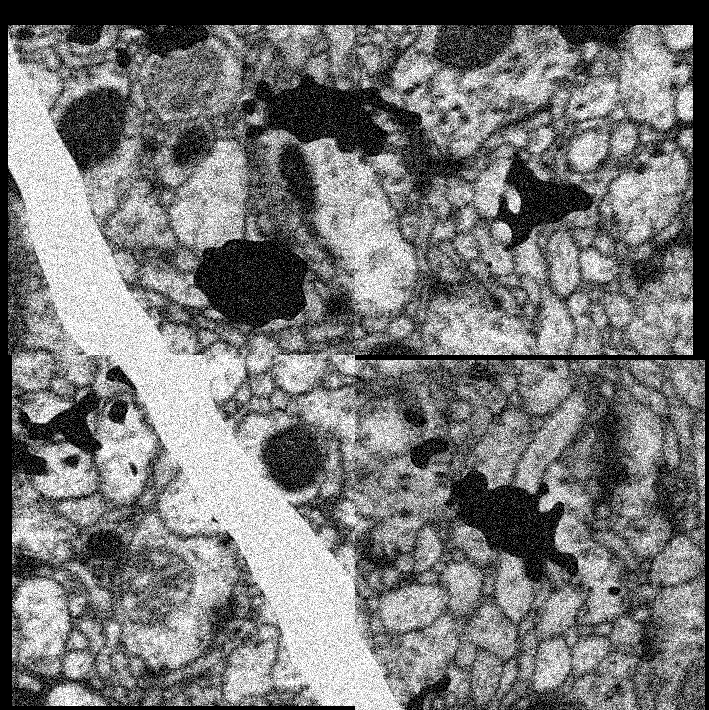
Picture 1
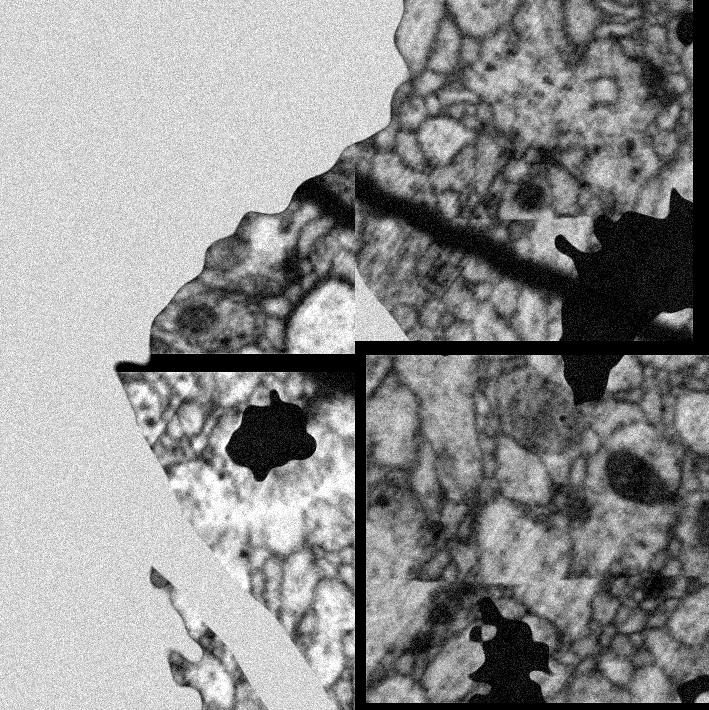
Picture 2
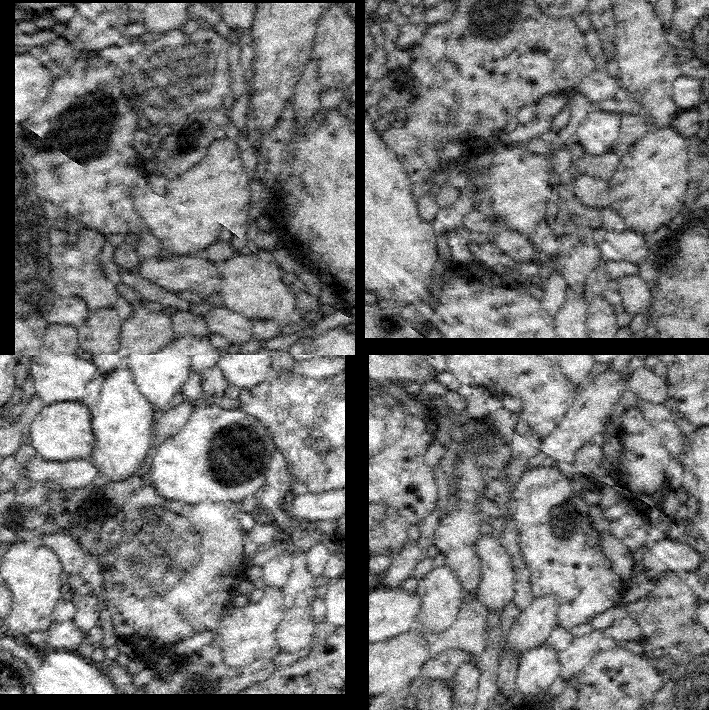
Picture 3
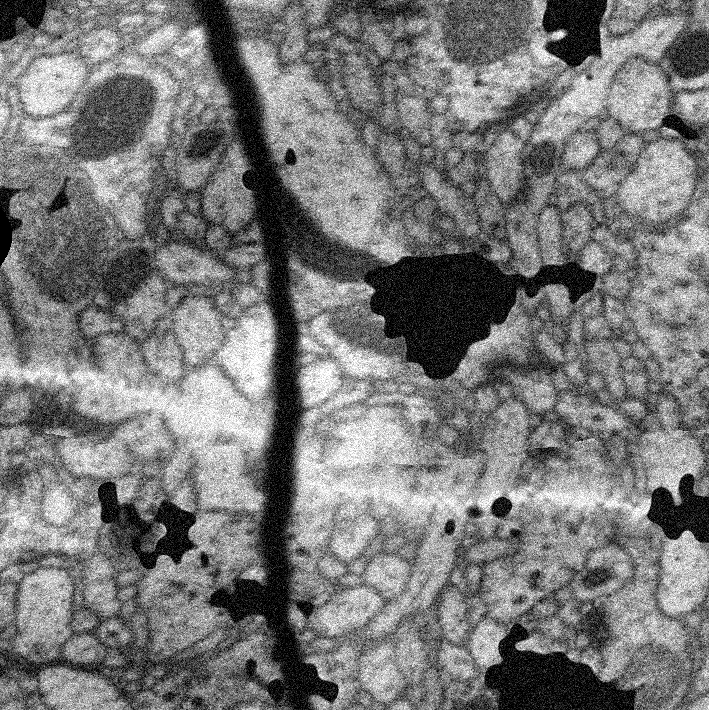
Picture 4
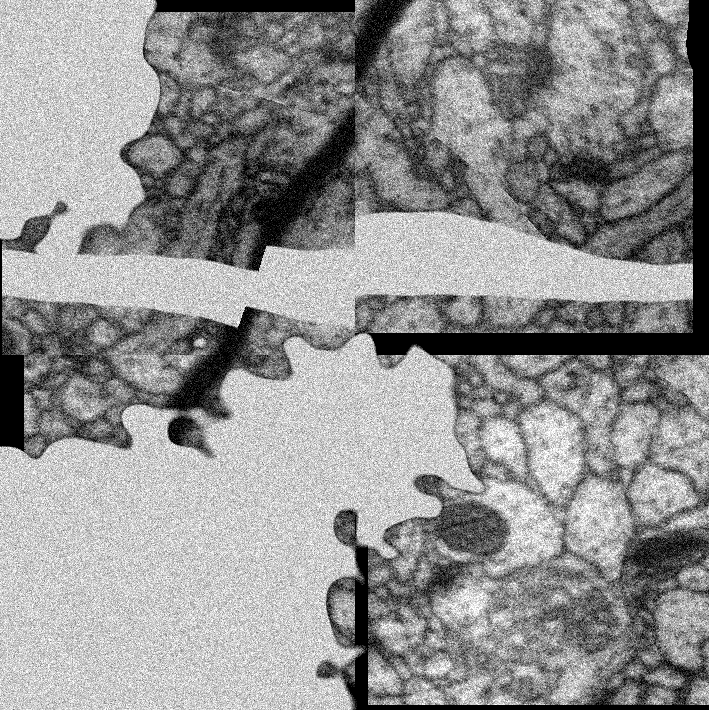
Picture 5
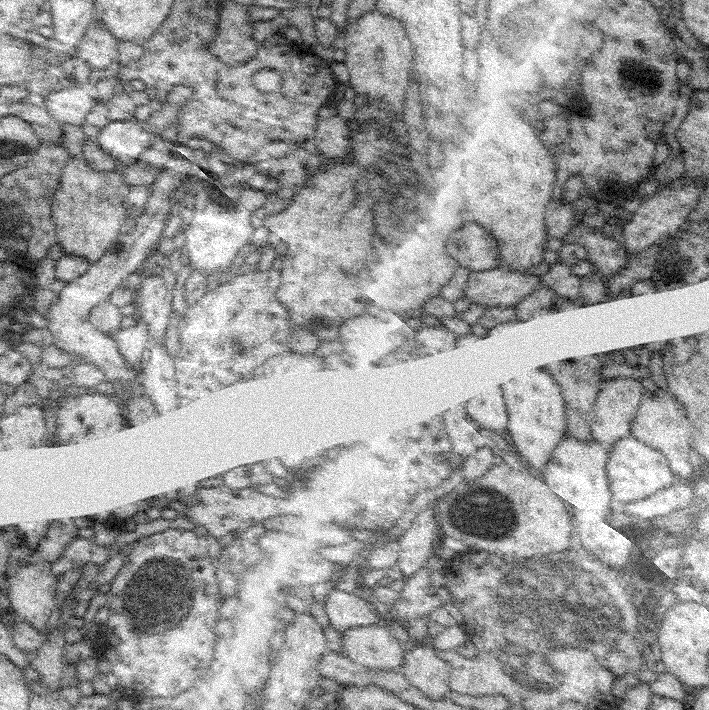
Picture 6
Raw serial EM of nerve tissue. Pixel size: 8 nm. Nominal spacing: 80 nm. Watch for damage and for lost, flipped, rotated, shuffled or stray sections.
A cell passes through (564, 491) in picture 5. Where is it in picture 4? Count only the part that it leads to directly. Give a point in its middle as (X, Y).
(254, 356)

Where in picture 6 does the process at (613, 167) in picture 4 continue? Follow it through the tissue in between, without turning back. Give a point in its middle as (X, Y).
(153, 161)

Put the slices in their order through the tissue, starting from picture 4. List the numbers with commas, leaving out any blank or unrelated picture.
4, 1, 3, 2, 6, 5

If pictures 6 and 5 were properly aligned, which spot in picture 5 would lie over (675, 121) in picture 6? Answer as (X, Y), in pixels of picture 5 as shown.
(638, 104)

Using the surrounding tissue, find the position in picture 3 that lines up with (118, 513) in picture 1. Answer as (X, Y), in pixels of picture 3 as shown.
(118, 476)

